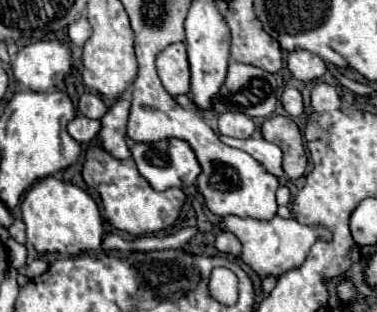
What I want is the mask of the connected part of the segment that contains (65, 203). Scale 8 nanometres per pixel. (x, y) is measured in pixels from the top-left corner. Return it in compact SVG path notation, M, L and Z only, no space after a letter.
M45 176L37 180L21 202L23 222L27 226L27 240L37 252L57 254L79 254L87 250L101 250L103 220L95 200L79 186Z

